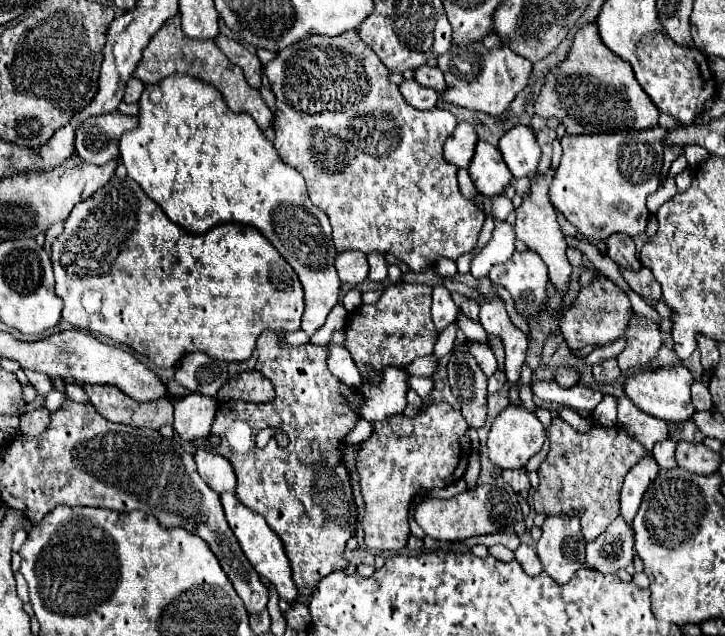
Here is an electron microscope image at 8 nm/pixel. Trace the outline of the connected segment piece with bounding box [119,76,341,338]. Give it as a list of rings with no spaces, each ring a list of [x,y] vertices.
[[[167,76],[159,84],[145,86],[139,100],[139,126],[121,136],[119,148],[129,178],[133,178],[147,196],[151,196],[163,212],[187,232],[203,234],[217,224],[233,220],[257,228],[293,266],[303,284],[305,312],[301,330],[311,338],[325,324],[327,314],[339,302],[341,284],[333,266],[337,254],[329,218],[309,200],[303,176],[275,154],[273,144],[265,140],[251,116],[231,112],[221,92],[207,82],[193,80],[191,76]]]

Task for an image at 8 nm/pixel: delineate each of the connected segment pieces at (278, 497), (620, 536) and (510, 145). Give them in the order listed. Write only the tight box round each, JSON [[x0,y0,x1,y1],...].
[[211,332,363,594],[587,518,633,574],[497,126,541,178]]

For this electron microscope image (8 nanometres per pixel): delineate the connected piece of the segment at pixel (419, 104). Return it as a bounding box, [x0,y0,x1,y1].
[399,80,439,110]

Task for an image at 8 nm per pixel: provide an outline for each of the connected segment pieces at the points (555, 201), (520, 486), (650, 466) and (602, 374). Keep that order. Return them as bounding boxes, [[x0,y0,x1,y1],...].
[[549,128,665,240],[503,468,531,492],[619,458,659,524],[593,358,621,384]]

